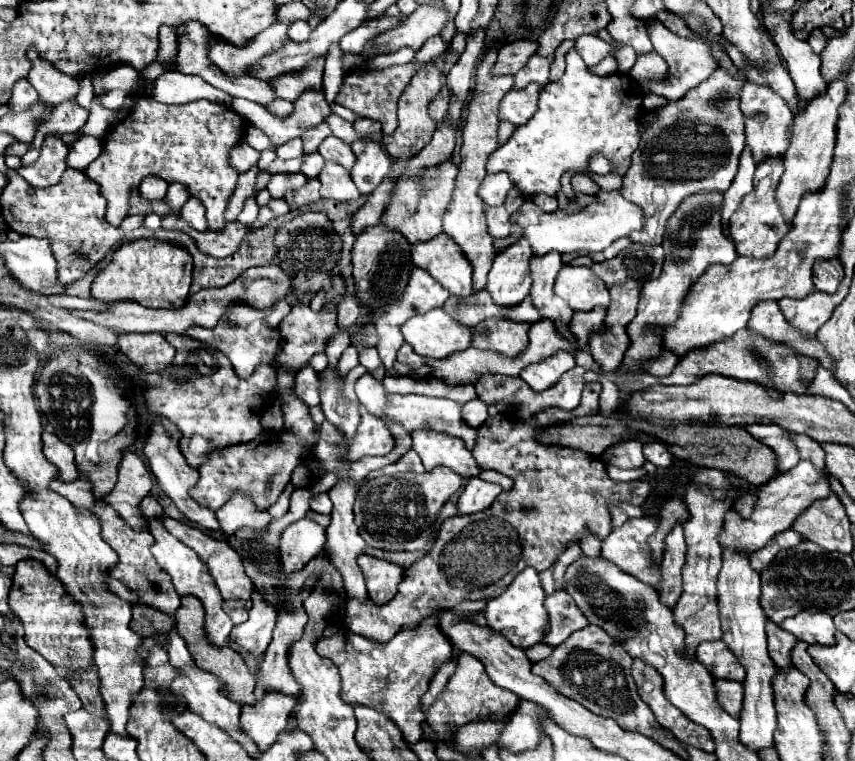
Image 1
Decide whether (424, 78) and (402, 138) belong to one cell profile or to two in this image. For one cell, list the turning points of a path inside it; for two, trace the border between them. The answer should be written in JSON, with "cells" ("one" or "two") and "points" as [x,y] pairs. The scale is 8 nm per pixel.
{"cells":"one","points":[[406,141]]}

